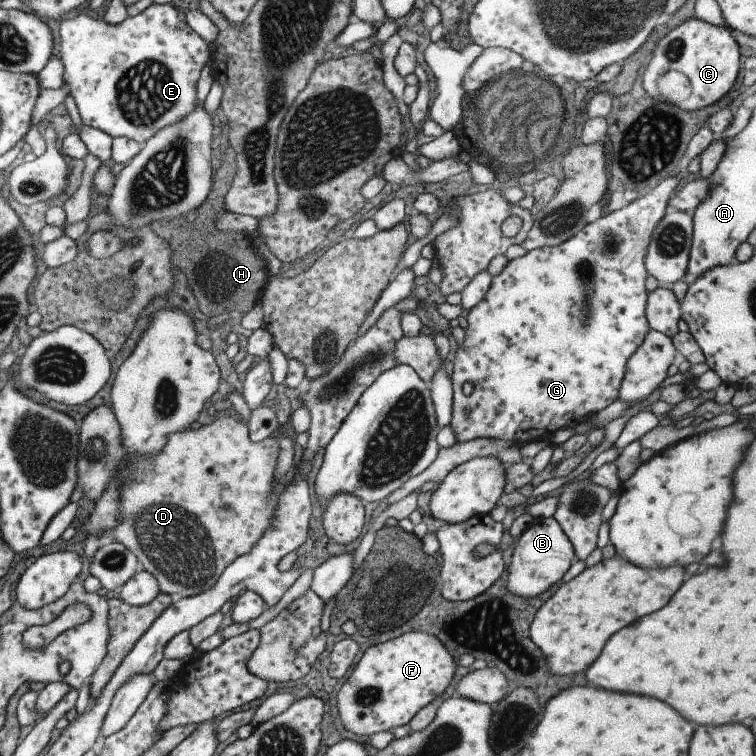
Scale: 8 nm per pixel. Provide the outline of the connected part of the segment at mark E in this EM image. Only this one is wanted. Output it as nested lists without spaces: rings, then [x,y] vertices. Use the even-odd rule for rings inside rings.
[[[153,3],[138,16],[128,16],[121,24],[108,24],[106,20],[86,10],[75,12],[76,16],[72,14],[72,18],[59,23],[64,83],[70,86],[70,95],[76,102],[85,126],[96,128],[113,140],[125,137],[144,144],[158,130],[171,126],[176,120],[188,116],[192,108],[196,108],[197,84],[211,59],[211,46],[190,28],[185,14],[185,10],[174,7],[172,3]]]

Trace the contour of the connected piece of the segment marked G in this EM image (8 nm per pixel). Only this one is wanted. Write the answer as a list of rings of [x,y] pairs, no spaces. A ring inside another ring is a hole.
[[[677,176],[664,180],[652,191],[634,200],[626,207],[604,214],[598,220],[586,224],[584,228],[573,235],[572,238],[558,244],[558,246],[544,246],[526,252],[521,258],[510,260],[498,276],[492,278],[490,288],[480,304],[476,304],[468,314],[468,326],[465,330],[466,338],[462,345],[458,346],[455,354],[454,368],[451,379],[453,387],[453,414],[450,422],[455,431],[457,442],[462,443],[472,439],[504,440],[514,442],[520,446],[538,440],[544,434],[554,434],[562,428],[574,428],[586,418],[595,416],[600,410],[610,406],[618,398],[618,390],[622,378],[626,373],[626,366],[632,354],[644,343],[650,326],[646,317],[648,292],[645,288],[648,270],[645,266],[645,257],[650,245],[652,234],[658,226],[658,222],[665,216],[668,200],[674,192],[674,188],[680,184]]]

